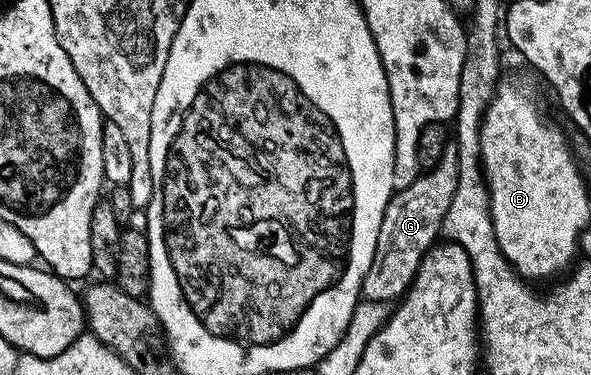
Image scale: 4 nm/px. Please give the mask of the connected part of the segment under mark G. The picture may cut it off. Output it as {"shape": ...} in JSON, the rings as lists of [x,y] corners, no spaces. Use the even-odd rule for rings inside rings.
{"shape":[[[451,144],[443,152],[443,160],[439,160],[435,168],[418,173],[417,179],[410,186],[396,191],[390,198],[383,212],[383,224],[377,233],[377,247],[371,268],[367,268],[367,276],[363,276],[361,298],[364,301],[387,304],[400,299],[409,289],[425,253],[442,233],[447,208],[451,208],[451,200],[455,196],[458,176],[457,148]]]}

